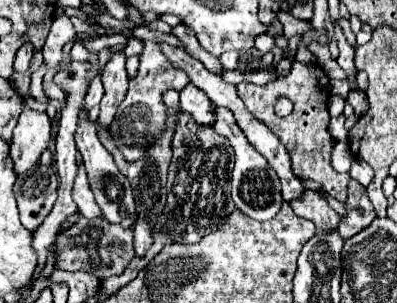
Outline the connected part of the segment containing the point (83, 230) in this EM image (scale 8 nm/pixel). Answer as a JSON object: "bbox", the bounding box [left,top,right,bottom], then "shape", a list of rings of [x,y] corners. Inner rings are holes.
{"bbox":[55,216,135,280],"shape":[[[81,216],[73,226],[69,226],[69,230],[63,230],[57,236],[55,250],[57,250],[57,268],[61,270],[89,272],[99,280],[105,280],[109,276],[119,276],[135,256],[133,226],[123,228],[121,224],[105,222],[103,216],[97,216],[91,220]]]}

